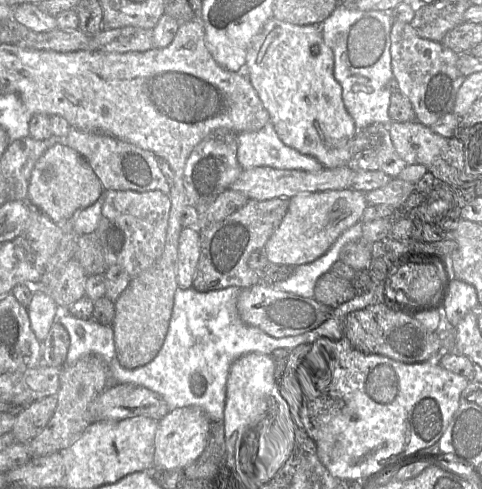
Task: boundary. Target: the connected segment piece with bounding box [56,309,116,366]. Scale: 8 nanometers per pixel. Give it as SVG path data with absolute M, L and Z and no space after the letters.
M61 309L56 321L66 329L70 339L65 366L74 365L88 354L97 354L107 363L116 357L112 326L101 325L92 318L76 318Z

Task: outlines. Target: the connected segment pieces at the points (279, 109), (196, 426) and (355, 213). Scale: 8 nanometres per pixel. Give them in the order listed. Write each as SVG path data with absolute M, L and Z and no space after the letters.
M271 17L253 38L243 71L285 145L316 158L324 168L351 165L351 140L355 137L356 125L344 105L342 87L334 77L334 54L324 42L319 25L296 25Z
M194 406L170 411L158 423L155 434L154 469L180 471L193 463L204 451L212 421L206 413Z
M354 189L295 195L289 199L283 219L261 250L274 265L311 262L324 254L342 232L360 222L367 205L365 193Z

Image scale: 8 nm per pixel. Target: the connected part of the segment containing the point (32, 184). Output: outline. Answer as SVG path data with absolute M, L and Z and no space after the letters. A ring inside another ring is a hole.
M55 143L34 166L28 186L28 202L55 223L66 223L84 208L94 204L103 194L103 186L89 163L74 149ZM47 167L53 170L44 174Z

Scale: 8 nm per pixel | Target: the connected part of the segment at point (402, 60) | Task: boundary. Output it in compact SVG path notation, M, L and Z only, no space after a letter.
M393 22L390 40L395 88L411 102L415 120L430 128L441 117L452 112L457 92L466 78L458 68L459 54L440 42L421 38L406 22Z

